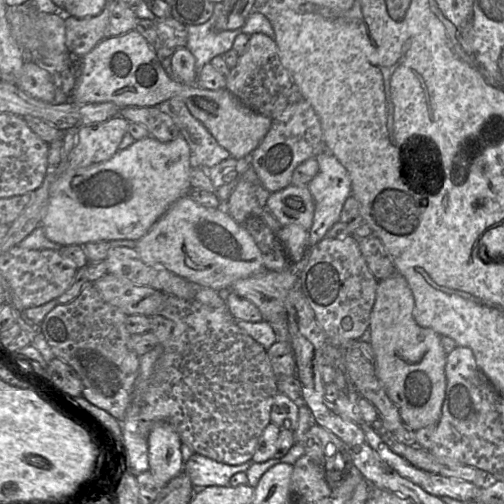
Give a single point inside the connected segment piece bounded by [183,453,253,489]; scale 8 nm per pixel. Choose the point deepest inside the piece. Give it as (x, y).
(203, 472)

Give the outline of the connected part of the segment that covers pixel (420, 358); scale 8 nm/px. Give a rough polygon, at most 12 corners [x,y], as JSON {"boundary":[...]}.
{"boundary":[[395,272],[378,281],[368,329],[375,376],[416,432],[446,390],[441,336],[413,318]]}

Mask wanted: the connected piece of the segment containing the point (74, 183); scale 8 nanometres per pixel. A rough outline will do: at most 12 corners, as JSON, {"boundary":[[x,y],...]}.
{"boundary":[[179,133],[65,170],[41,222],[61,246],[137,241],[188,195]]}

